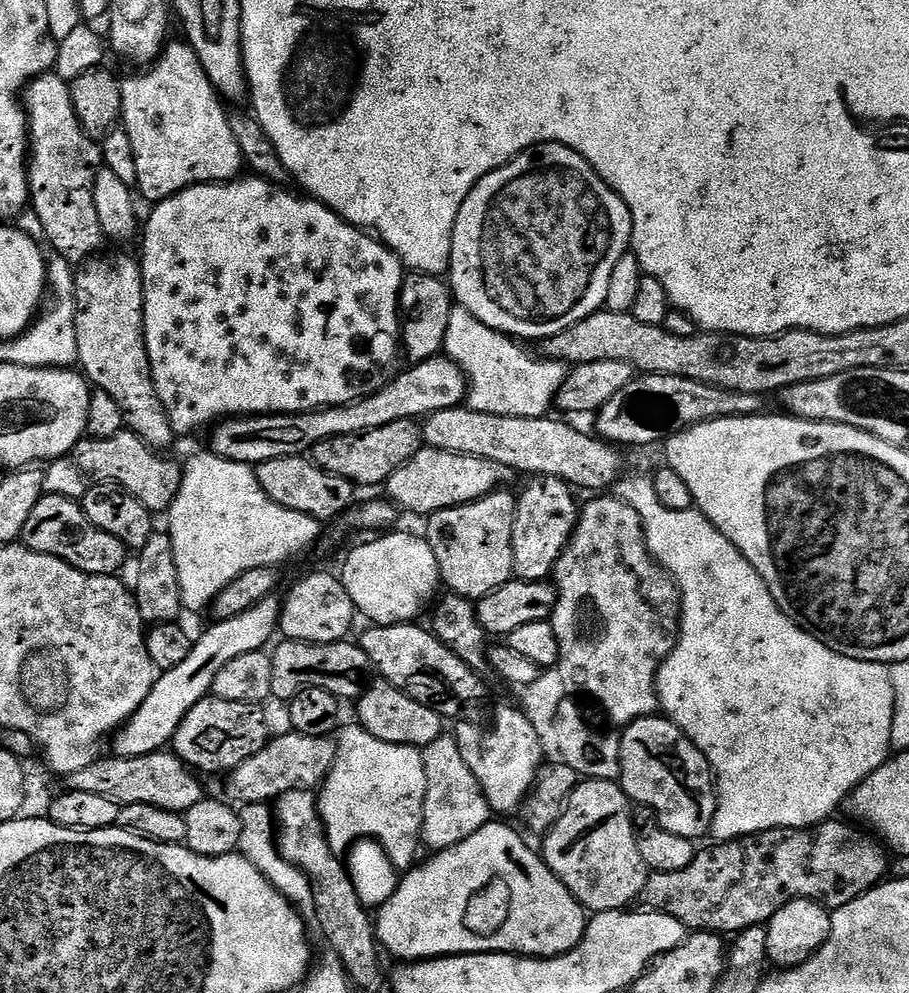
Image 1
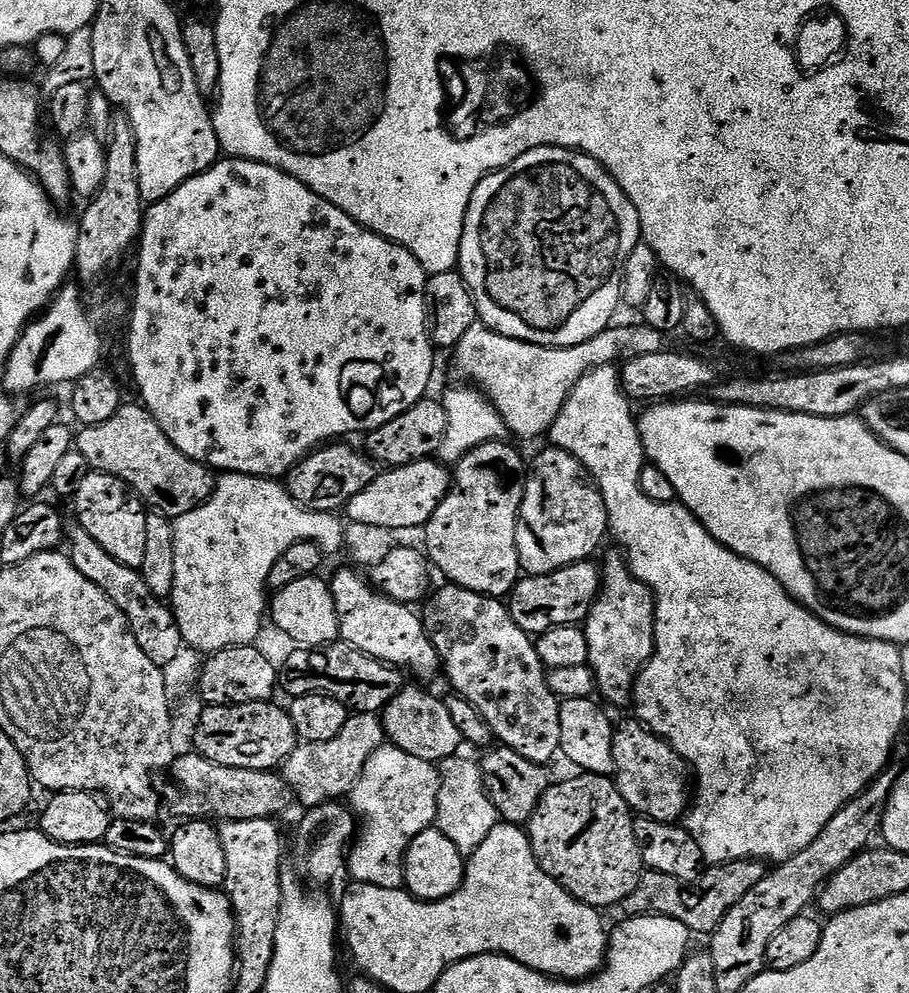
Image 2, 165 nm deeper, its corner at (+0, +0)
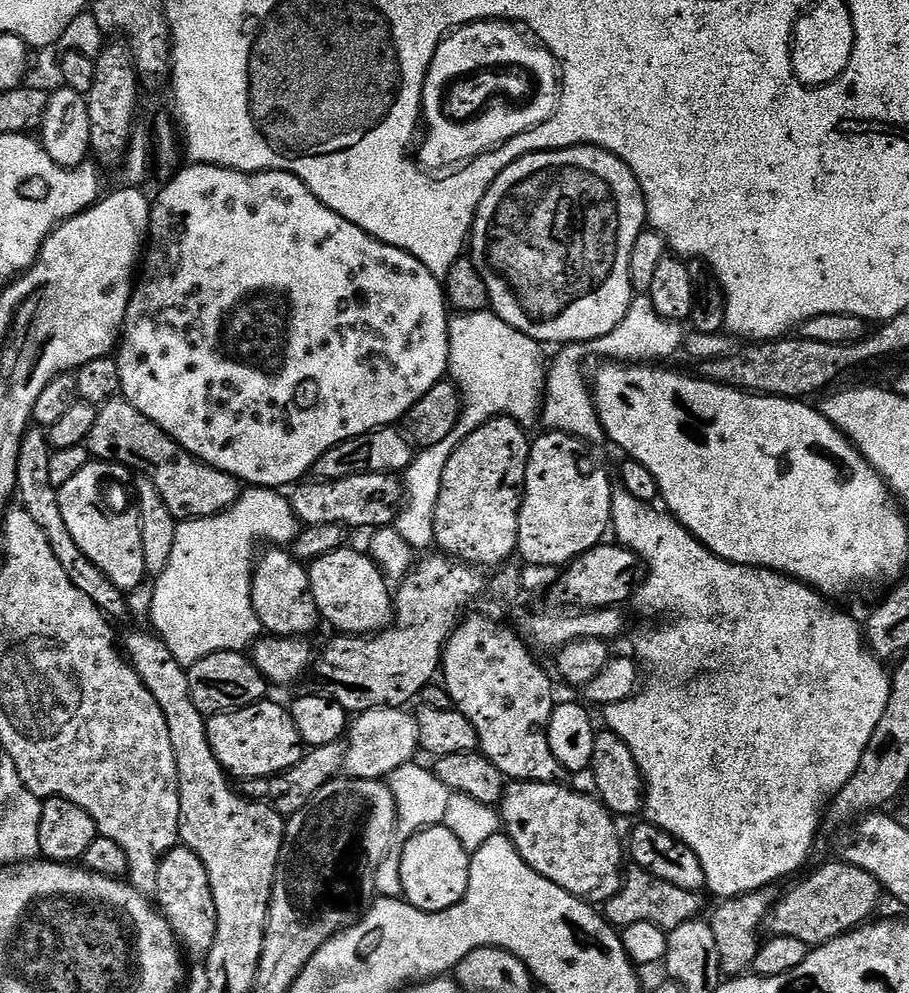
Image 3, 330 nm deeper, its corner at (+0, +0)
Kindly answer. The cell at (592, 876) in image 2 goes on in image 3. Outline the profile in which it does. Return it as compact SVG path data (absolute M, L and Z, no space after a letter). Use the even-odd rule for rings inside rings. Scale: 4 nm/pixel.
M529 780L509 783L498 805L500 823L518 854L522 854L524 861L538 875L554 882L554 886L562 886L562 890L579 900L587 900L593 906L602 906L607 900L614 898L614 894L618 894L624 884L626 848L616 829L617 821L603 803L595 795L592 797L584 792L575 792L566 785L564 782L539 784Z

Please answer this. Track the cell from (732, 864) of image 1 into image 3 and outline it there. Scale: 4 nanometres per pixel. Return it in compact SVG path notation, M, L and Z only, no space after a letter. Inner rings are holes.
M635 866L627 869L624 884L614 894L614 898L602 905L602 915L613 928L623 930L638 922L650 922L650 926L658 926L665 932L673 932L682 922L697 919L704 908L703 895L700 892L682 890L670 882L662 882L662 878L654 878L654 874L645 872Z

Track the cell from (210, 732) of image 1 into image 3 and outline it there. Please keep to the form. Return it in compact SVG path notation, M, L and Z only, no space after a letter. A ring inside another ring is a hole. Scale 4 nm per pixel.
M265 698L236 712L223 712L207 717L208 741L214 758L229 777L237 781L257 780L263 776L276 776L290 770L306 754L306 745L294 726L294 718L287 707Z

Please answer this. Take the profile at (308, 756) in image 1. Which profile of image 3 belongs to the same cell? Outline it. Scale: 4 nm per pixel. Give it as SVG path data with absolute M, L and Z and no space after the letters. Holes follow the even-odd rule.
M371 708L368 712L359 713L351 721L346 733L344 749L344 772L354 780L384 780L398 766L413 763L415 752L420 748L418 726L415 715L409 714L404 708Z

